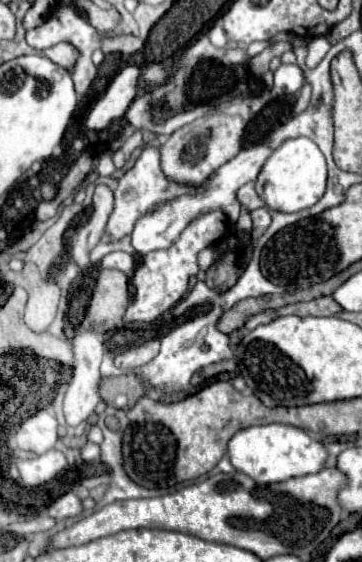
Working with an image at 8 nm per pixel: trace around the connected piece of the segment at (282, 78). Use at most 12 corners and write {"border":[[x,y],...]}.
{"border":[[281,65],[275,71],[273,93],[293,95],[303,87],[299,65]]}

